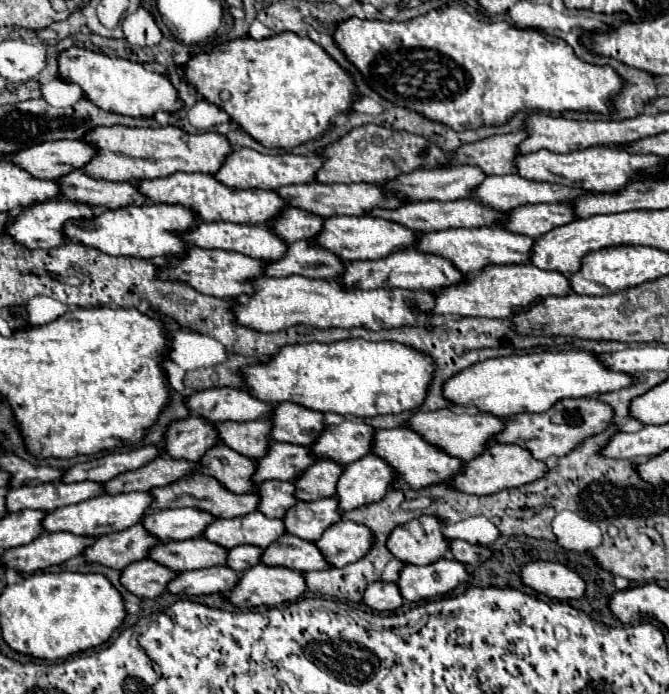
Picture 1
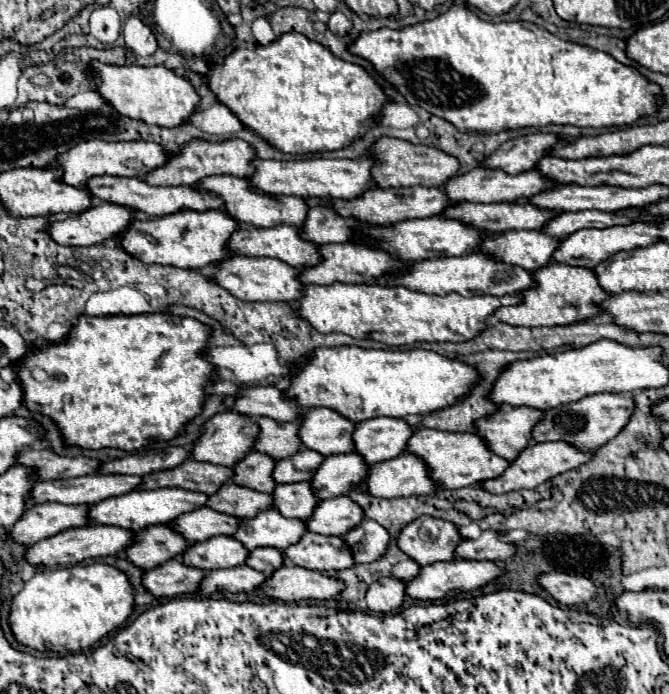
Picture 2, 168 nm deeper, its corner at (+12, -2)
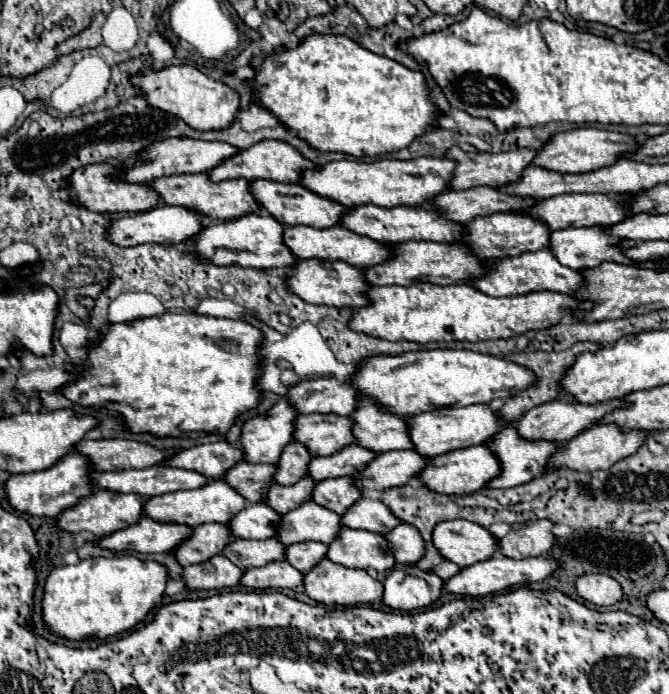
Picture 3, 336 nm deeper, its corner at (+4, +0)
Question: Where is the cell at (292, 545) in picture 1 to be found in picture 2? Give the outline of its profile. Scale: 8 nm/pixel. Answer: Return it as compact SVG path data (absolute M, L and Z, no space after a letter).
M306 532L300 544L292 544L284 550L284 560L318 572L338 572L354 566L348 546L344 546L340 536L320 536Z

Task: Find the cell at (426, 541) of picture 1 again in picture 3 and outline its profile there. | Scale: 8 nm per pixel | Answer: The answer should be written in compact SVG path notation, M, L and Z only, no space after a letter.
M468 520L440 522L434 528L434 544L446 560L462 568L488 560L498 552L498 538Z

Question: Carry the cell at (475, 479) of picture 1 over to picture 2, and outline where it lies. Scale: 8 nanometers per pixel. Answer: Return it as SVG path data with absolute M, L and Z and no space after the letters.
M566 442L530 444L528 448L524 448L524 452L520 452L520 456L516 456L516 460L512 460L512 468L508 468L508 472L504 472L504 476L500 476L500 480L484 480L482 488L486 492L492 492L492 494L504 494L504 492L522 490L522 488L536 488L542 482L546 482L546 480L550 480L562 472L578 468L580 464L588 462L590 458L592 458L592 454L582 454Z

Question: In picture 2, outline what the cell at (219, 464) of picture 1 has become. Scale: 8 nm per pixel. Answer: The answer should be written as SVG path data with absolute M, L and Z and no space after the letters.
M248 452L236 468L232 468L232 482L240 484L244 488L252 488L256 492L272 492L276 482L272 480L272 468L274 460L260 452Z

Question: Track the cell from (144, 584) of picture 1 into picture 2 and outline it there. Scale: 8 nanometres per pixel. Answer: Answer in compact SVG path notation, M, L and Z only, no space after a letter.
M172 558L152 570L144 570L142 586L156 598L196 594L200 580L206 576L204 570L188 568L178 558Z

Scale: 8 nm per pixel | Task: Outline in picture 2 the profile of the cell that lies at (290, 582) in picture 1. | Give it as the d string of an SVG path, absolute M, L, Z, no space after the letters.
M284 564L272 572L264 584L260 584L258 592L280 602L298 602L310 598L328 600L336 598L342 592L342 582L316 570Z

